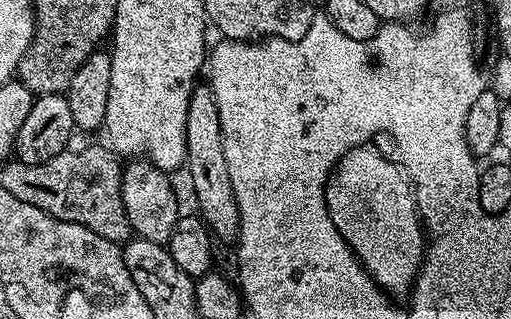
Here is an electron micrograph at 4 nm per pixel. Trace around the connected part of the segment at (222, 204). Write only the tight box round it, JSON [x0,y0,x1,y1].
[187,85,239,241]

